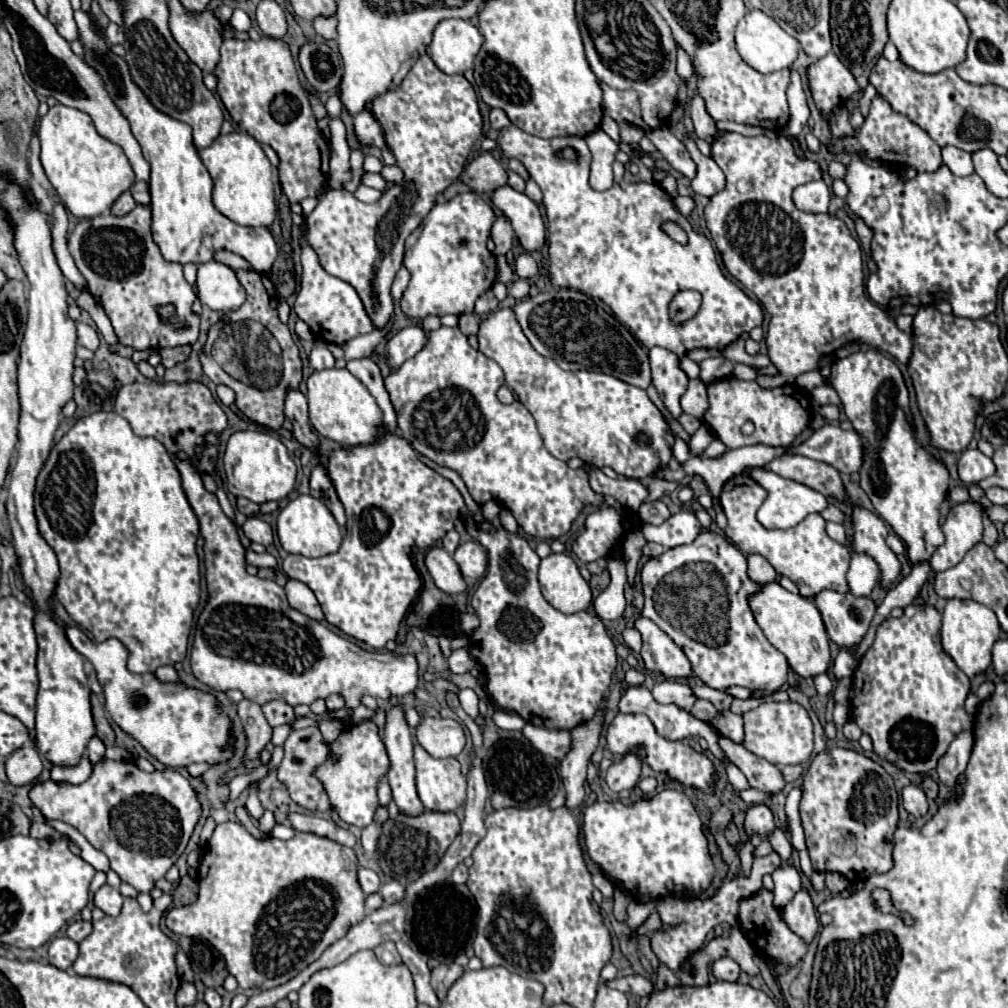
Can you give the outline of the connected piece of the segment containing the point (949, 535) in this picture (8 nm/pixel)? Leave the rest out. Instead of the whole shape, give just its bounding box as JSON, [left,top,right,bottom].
[930,502,984,572]

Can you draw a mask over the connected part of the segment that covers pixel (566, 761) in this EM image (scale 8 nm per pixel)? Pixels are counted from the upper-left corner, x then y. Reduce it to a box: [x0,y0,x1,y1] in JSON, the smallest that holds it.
[560,708,606,808]

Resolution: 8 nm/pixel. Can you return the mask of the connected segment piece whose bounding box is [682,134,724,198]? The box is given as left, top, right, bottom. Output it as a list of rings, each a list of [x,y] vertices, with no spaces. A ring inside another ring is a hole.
[[[692,134],[684,136],[682,144],[686,146],[686,150],[690,152],[694,164],[696,164],[696,176],[690,180],[690,186],[696,194],[702,194],[702,196],[714,196],[716,192],[720,192],[724,188],[724,174],[722,170],[718,168],[718,164],[708,158],[708,156],[702,156],[698,146],[696,146],[696,138]]]

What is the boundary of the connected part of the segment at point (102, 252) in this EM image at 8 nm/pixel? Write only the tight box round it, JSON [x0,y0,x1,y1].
[68,204,198,350]

